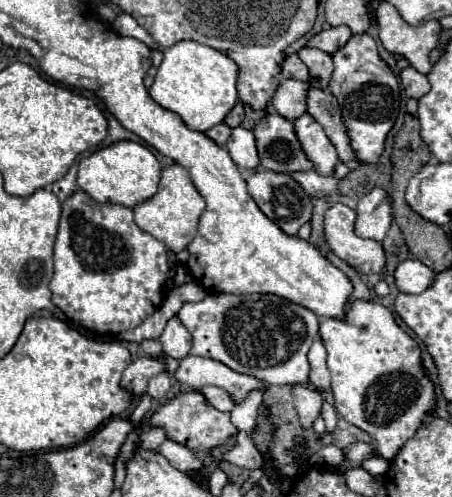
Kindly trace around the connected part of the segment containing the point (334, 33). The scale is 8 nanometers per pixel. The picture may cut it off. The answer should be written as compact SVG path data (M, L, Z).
M330 27L330 29L324 29L320 33L316 33L314 37L310 37L310 41L306 43L306 47L312 47L312 49L320 49L328 55L336 53L340 47L344 47L344 43L350 39L350 29L348 27Z

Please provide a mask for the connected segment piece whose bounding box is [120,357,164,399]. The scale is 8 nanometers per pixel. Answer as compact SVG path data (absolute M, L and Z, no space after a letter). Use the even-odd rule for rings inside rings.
M140 357L126 367L120 387L124 391L128 391L132 395L132 399L140 399L146 393L148 381L162 371L164 371L164 365L160 361L156 361L154 357Z

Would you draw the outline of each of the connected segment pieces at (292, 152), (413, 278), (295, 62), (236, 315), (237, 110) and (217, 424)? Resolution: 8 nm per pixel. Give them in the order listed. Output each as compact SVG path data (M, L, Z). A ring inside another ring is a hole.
M268 113L264 119L254 125L256 147L260 155L260 163L276 173L290 171L308 171L312 169L312 161L306 157L292 121L280 117L278 113Z
M404 259L394 271L394 283L400 293L422 293L434 279L434 271L418 259Z
M294 53L294 55L288 55L282 63L282 75L286 79L298 79L298 81L308 81L308 67L300 61L300 57Z
M210 293L198 303L184 303L178 317L192 335L192 355L210 357L268 385L308 383L306 353L320 327L318 317L310 309L278 295Z
M236 103L234 109L226 115L224 123L226 123L228 127L238 127L238 125L242 123L242 119L244 119L244 105L242 105L242 103Z
M192 391L192 393L180 393L170 403L162 405L152 415L148 425L162 427L172 441L182 443L182 445L190 447L192 451L210 451L212 447L226 443L228 437L236 435L236 429L234 429L234 425L230 423L228 417L230 417L230 413L216 411L212 405L206 403L206 399L198 391Z

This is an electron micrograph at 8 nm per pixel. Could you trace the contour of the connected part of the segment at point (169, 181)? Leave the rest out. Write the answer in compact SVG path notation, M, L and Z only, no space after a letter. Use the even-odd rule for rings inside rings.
M172 163L162 171L158 193L134 207L134 221L140 229L144 229L146 233L162 241L170 251L180 253L190 245L192 237L196 235L196 227L204 209L206 209L206 203L198 193L198 189L194 187L194 183L190 181L188 171L182 165Z

